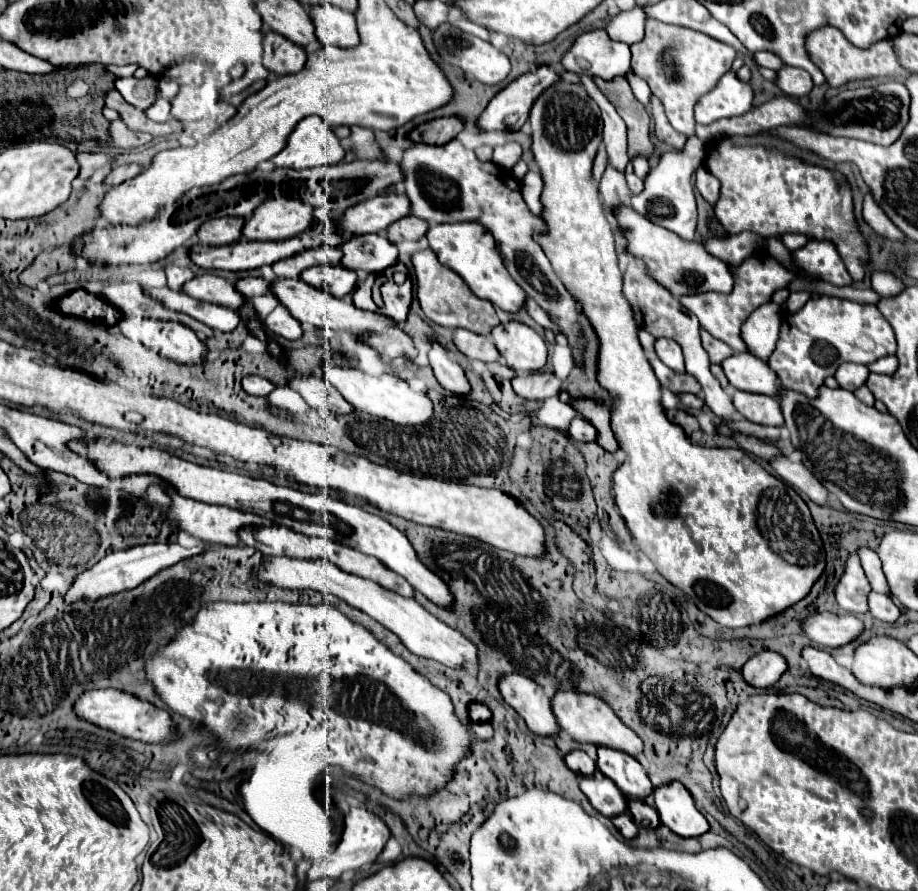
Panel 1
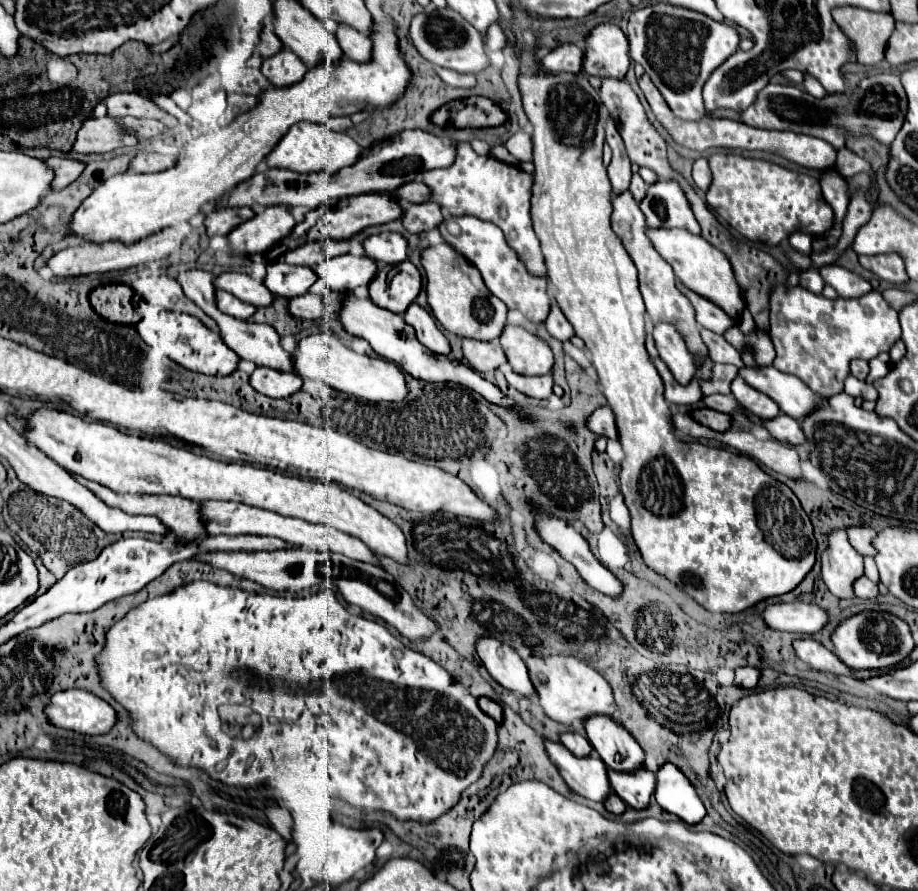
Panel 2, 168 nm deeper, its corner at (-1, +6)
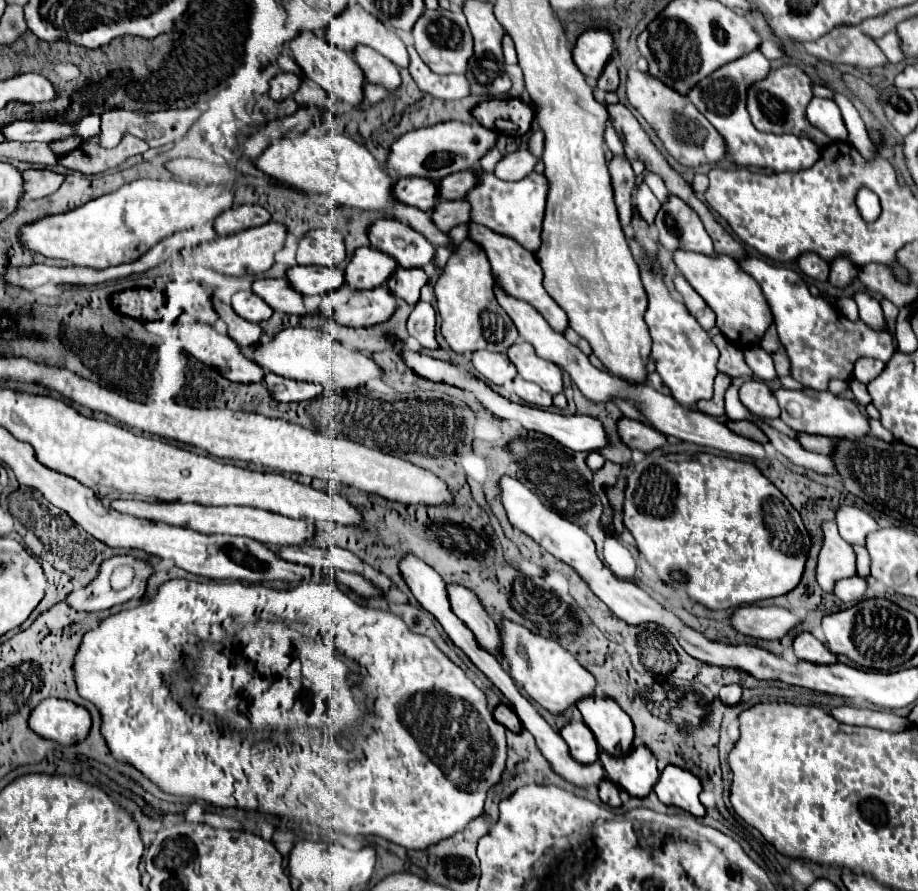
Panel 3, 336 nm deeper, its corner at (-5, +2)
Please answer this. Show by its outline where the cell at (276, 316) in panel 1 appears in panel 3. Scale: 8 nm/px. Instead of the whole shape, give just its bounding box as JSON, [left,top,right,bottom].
[320,282,396,328]

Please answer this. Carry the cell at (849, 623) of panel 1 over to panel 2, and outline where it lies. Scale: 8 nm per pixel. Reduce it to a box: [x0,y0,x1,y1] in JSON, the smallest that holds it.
[764,602,828,634]

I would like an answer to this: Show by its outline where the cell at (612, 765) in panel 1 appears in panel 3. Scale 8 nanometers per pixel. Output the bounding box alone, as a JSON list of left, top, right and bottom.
[576,696,634,756]

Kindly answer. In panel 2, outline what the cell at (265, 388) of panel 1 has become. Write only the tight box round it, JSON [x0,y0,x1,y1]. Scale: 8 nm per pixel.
[250,368,302,398]

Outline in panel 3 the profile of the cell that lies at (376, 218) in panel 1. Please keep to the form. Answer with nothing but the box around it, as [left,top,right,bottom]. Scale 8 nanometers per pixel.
[438,170,478,200]

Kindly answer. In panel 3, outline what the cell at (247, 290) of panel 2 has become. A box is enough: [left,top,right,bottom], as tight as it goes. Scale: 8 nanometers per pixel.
[252,278,314,316]

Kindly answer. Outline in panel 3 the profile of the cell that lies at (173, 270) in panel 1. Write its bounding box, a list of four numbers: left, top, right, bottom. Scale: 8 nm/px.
[214,298,262,348]

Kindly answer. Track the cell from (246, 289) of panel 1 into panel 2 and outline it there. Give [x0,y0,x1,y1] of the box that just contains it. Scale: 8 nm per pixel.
[264,262,316,298]

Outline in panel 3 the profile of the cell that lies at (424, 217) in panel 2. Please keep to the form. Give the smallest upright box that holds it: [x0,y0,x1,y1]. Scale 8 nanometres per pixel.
[432,200,470,232]

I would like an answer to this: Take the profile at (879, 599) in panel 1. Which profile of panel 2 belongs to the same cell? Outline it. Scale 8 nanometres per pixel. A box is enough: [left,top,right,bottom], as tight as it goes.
[854,576,880,600]

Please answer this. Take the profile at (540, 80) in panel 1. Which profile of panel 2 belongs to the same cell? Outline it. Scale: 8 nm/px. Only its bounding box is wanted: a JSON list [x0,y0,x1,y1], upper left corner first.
[538,44,582,74]

